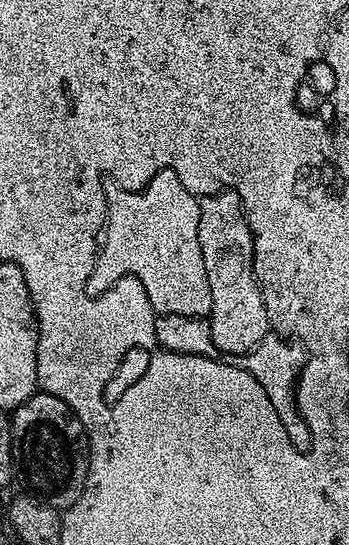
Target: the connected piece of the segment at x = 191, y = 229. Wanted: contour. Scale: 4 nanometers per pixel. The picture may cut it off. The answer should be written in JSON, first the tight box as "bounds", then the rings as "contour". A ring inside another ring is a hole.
{"bounds":[90,171,211,316],"contour":[[[168,171],[158,175],[158,181],[148,183],[148,193],[112,193],[110,195],[110,225],[106,255],[100,259],[100,269],[92,277],[90,287],[94,291],[108,291],[108,277],[118,275],[118,265],[132,273],[132,279],[141,283],[148,294],[149,308],[159,315],[199,316],[211,305],[210,286],[204,272],[202,253],[197,247],[197,207],[210,197],[205,191],[197,191],[184,178],[174,177],[166,181]],[[110,265],[116,265],[112,271]]]}

